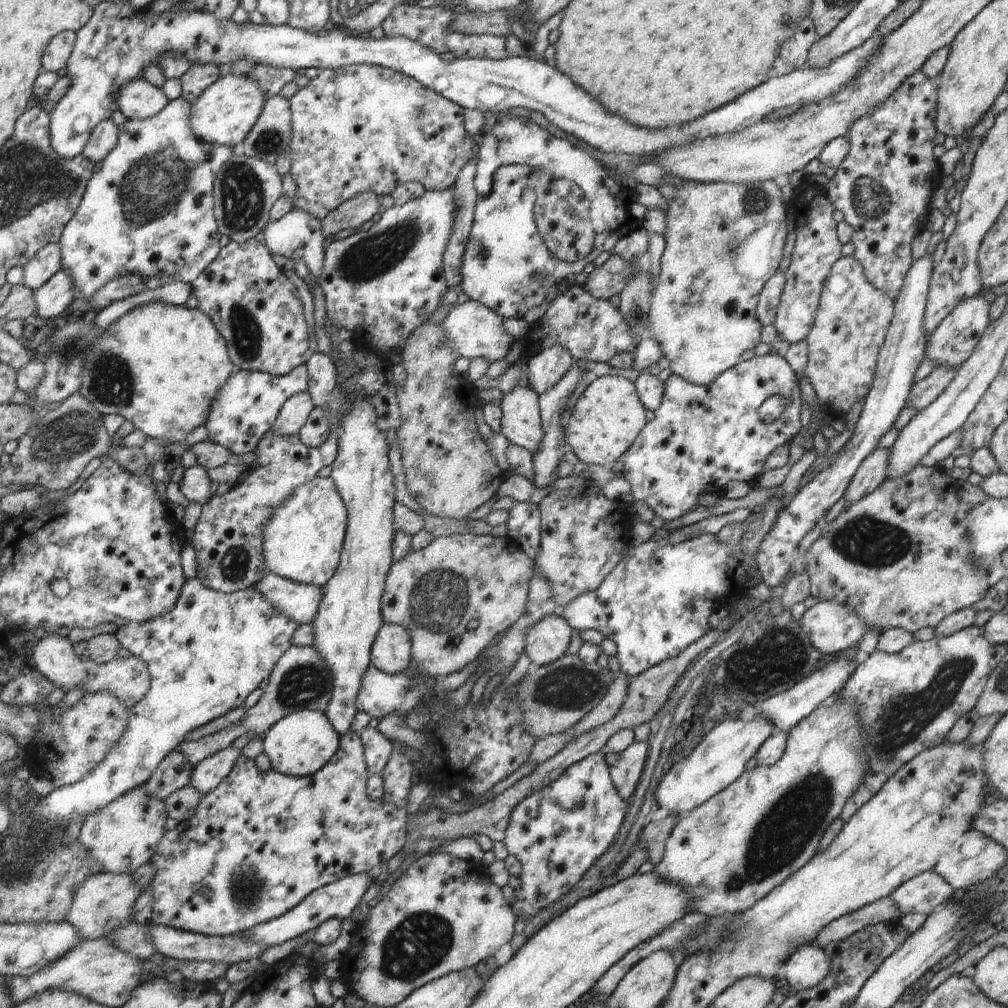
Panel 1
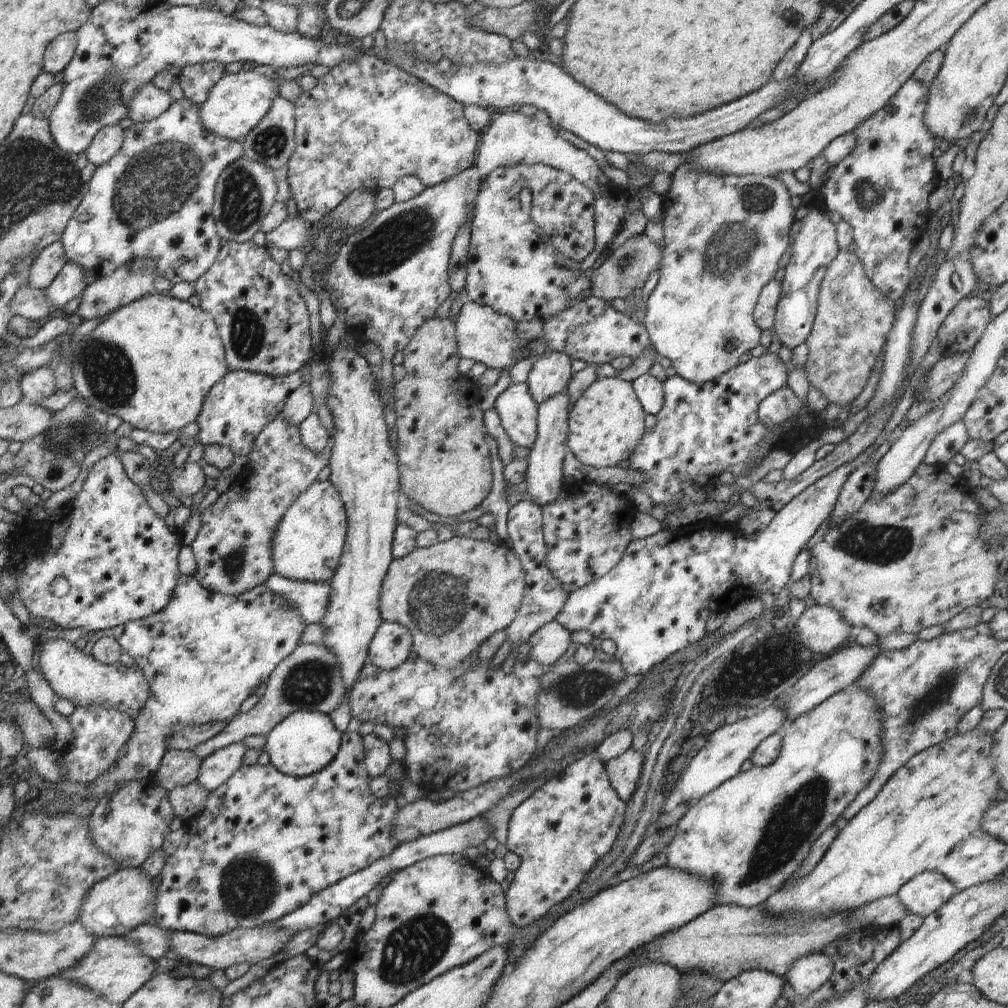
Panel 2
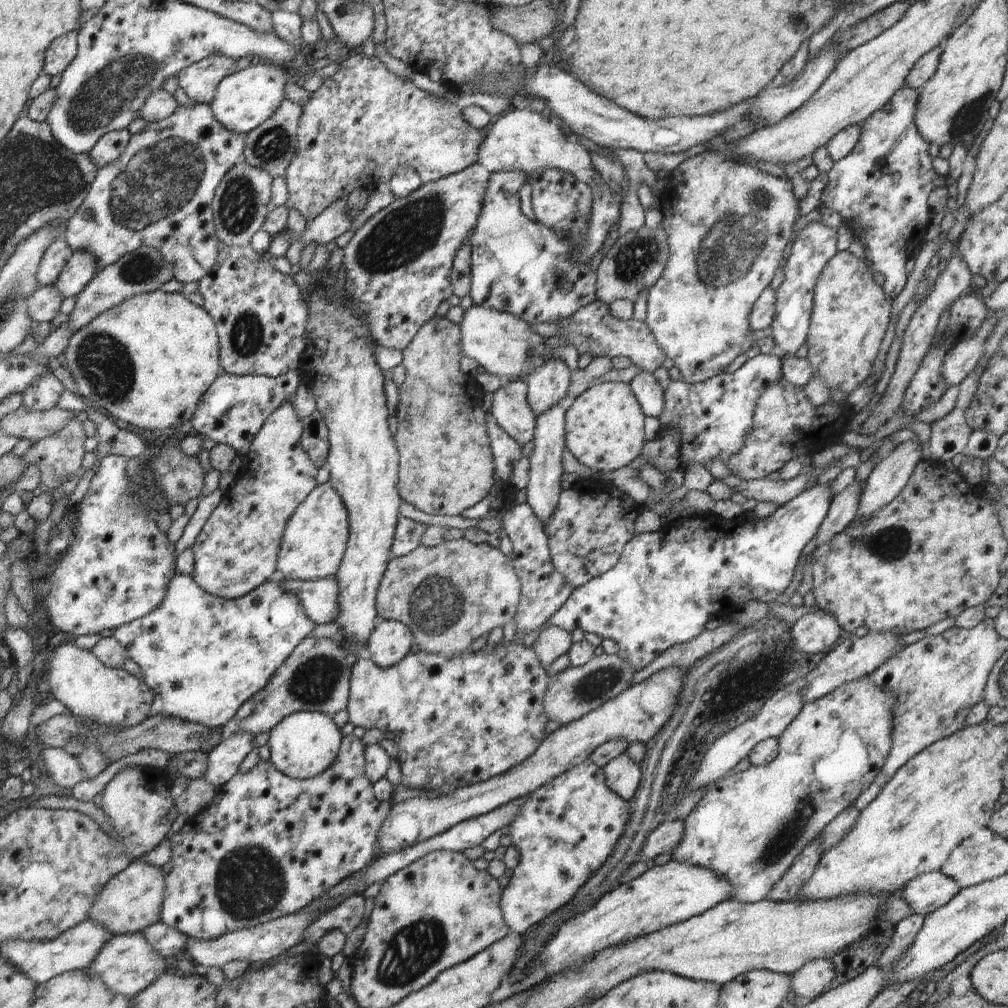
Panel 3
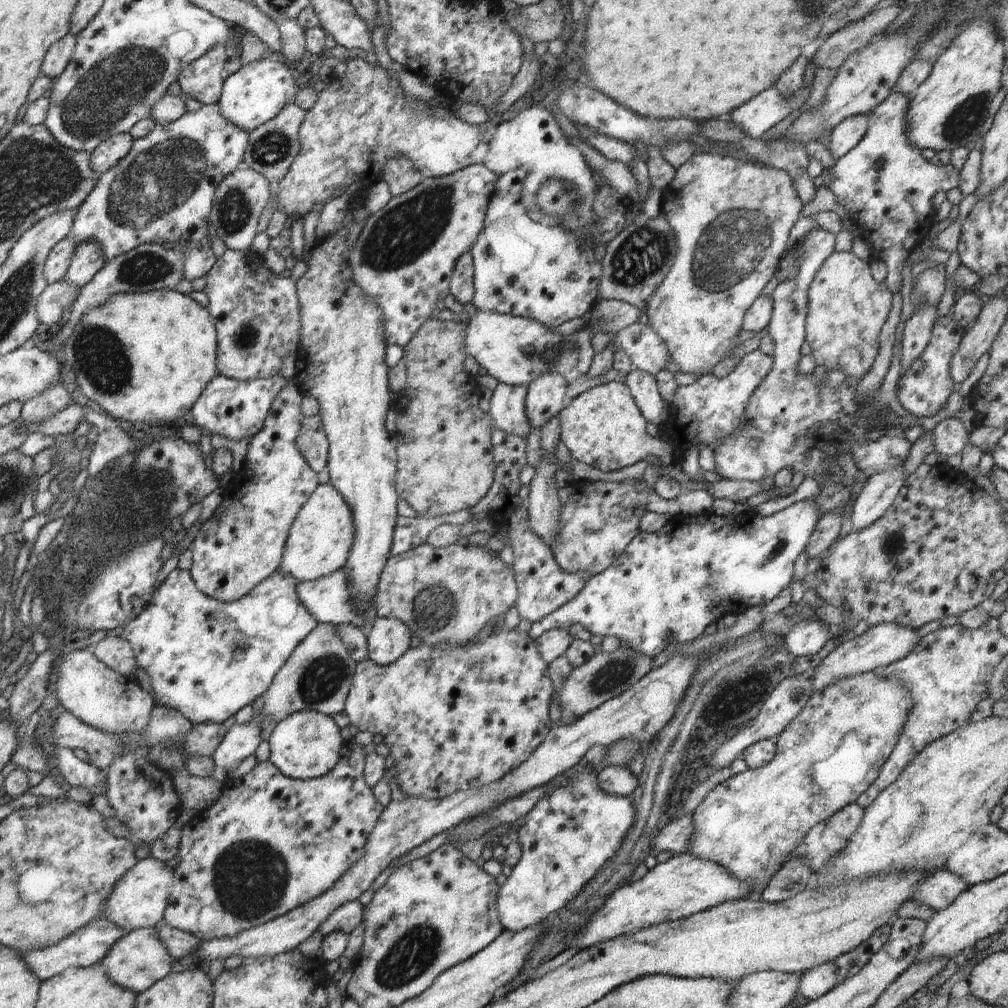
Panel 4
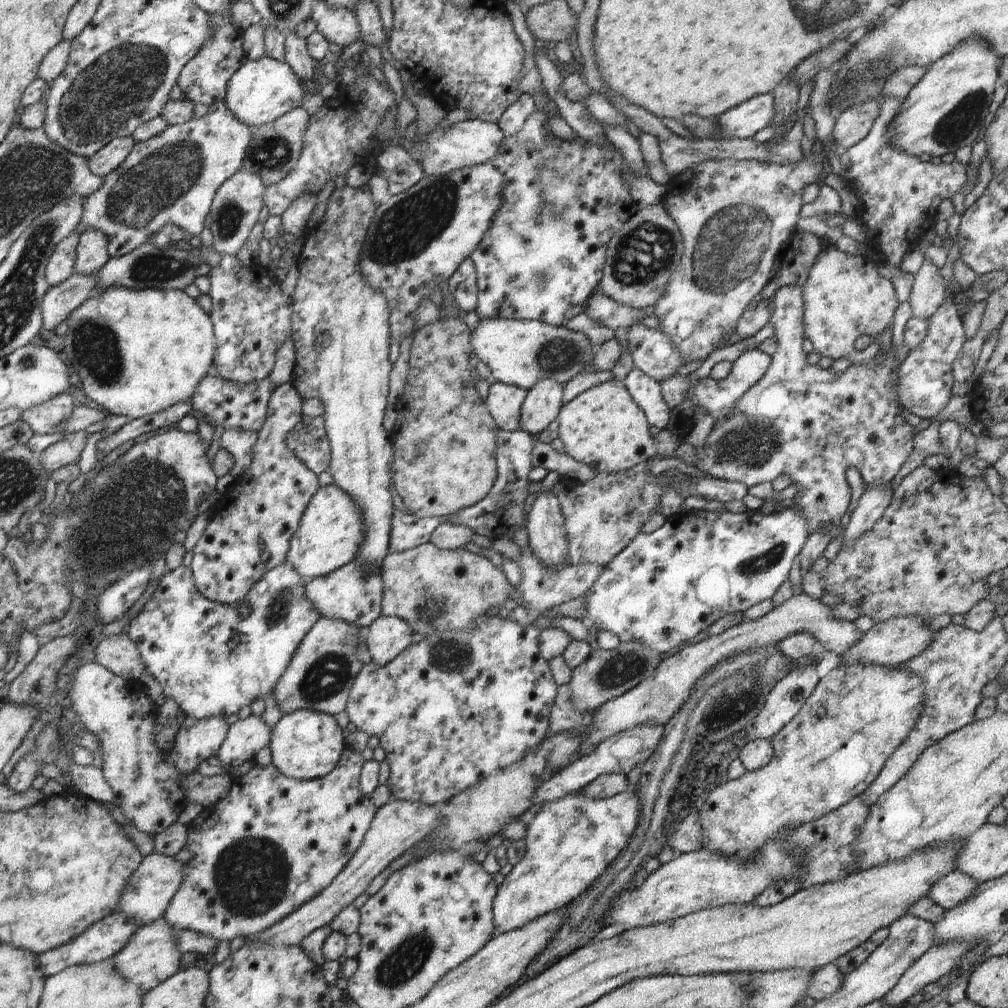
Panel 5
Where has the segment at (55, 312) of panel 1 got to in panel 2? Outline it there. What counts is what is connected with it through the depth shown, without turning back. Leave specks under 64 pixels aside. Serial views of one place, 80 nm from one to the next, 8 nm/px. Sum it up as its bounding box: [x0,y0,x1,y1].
[45,261,87,310]

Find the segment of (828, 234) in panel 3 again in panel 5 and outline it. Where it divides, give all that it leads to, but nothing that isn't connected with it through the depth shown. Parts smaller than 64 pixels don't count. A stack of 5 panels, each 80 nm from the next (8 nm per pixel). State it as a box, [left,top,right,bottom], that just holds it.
[692,284,914,539]

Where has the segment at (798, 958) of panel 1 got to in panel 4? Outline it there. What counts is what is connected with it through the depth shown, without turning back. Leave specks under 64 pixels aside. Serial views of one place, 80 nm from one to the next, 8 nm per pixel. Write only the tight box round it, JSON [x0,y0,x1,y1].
[798,962,839,1001]

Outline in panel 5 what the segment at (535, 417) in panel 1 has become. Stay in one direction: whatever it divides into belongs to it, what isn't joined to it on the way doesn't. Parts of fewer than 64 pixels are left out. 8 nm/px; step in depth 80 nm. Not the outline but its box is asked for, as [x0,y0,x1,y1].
[485,381,526,432]

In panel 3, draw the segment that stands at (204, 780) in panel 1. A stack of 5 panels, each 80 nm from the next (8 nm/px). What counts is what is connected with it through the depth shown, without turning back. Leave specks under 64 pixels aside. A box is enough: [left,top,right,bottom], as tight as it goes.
[204,732,256,791]

